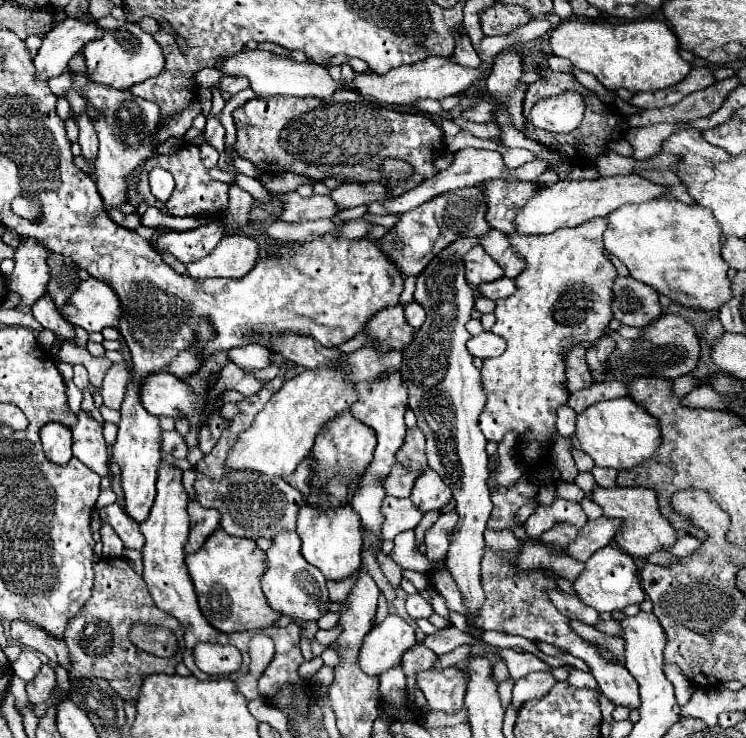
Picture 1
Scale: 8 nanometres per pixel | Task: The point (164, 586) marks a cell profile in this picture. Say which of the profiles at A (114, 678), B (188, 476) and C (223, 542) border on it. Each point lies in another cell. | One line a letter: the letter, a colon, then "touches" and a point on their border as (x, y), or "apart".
A: touches (160, 608)
B: touches (183, 485)
C: touches (197, 598)

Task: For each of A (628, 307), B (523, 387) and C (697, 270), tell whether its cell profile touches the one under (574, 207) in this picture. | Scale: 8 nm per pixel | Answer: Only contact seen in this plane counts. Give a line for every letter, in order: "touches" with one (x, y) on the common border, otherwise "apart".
A: apart
B: touches (551, 231)
C: touches (635, 202)

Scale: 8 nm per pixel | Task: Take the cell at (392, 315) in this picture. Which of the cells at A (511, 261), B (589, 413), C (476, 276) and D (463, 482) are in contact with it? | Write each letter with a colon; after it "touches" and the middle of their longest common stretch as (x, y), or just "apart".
A: apart
B: apart
C: apart
D: touches (410, 342)

